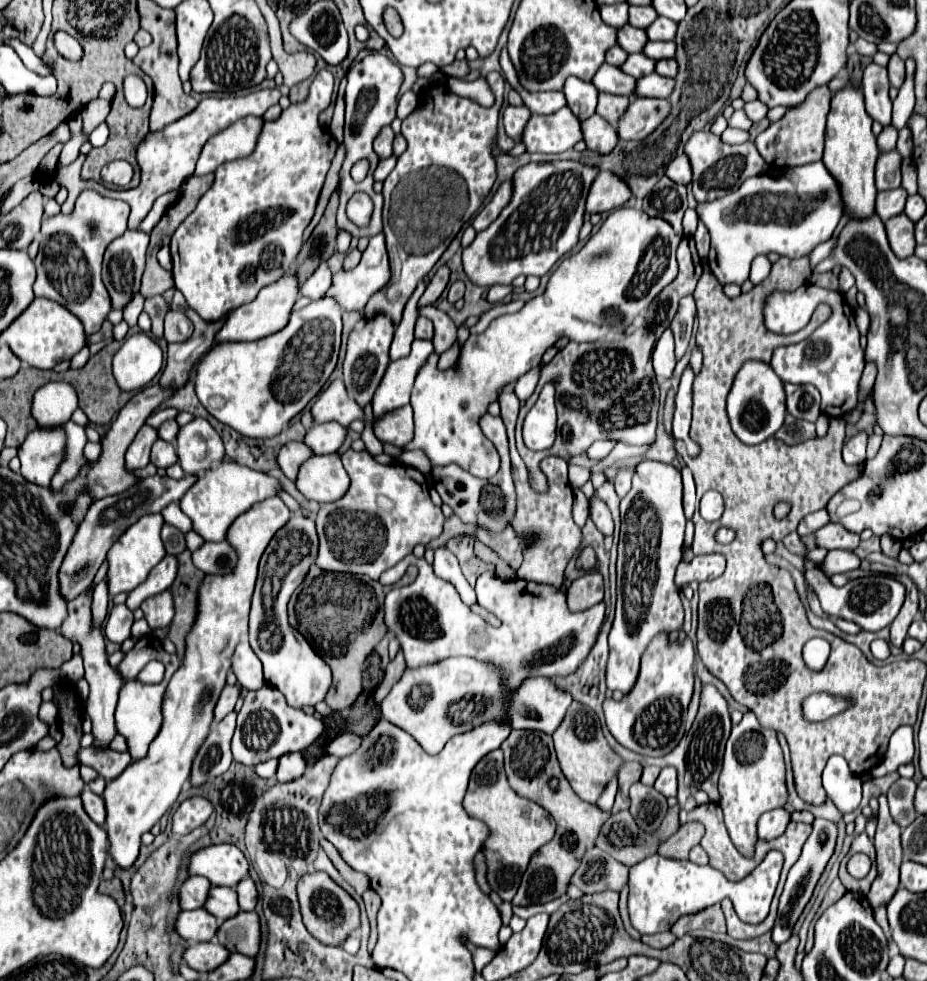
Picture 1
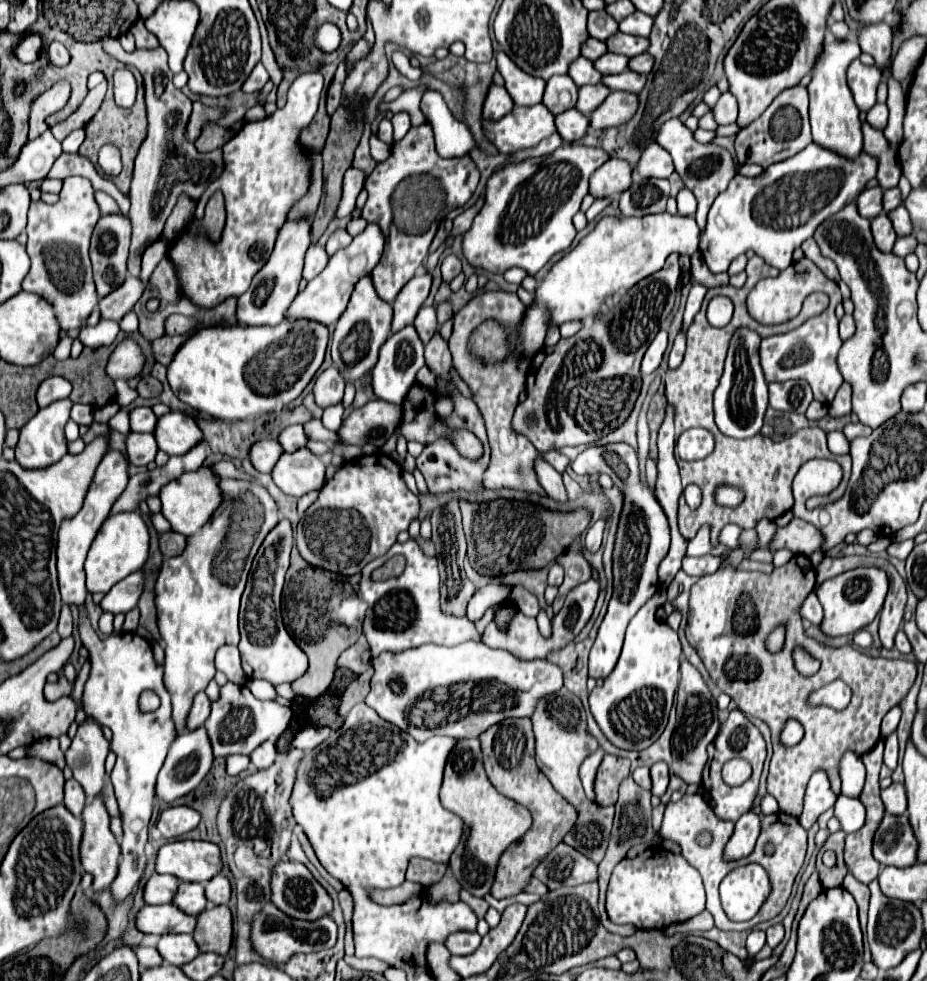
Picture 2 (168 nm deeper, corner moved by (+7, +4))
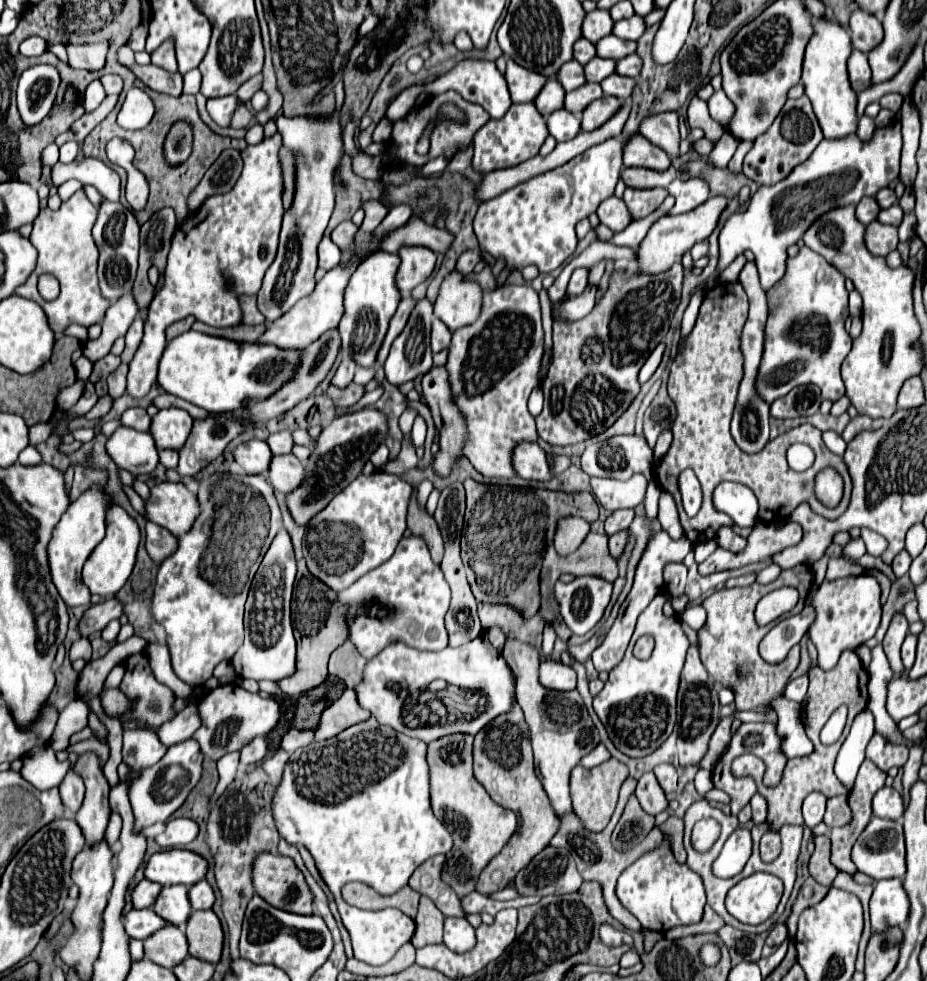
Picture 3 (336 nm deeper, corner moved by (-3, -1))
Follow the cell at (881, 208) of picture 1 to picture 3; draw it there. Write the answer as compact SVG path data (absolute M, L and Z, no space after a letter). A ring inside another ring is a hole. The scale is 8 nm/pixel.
M868 196L862 198L862 200L858 202L858 206L856 206L856 218L858 218L862 224L870 224L872 220L876 220L878 212L880 212L880 206L876 204L874 198L868 198Z

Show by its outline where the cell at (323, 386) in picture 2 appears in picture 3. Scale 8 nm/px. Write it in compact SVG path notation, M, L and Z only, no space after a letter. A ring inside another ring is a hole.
M344 358L344 360L340 362L340 366L338 366L334 378L332 378L332 384L340 386L340 388L348 386L348 384L352 382L352 378L354 378L354 370L356 370L356 366L358 366L358 364L354 364L354 360Z

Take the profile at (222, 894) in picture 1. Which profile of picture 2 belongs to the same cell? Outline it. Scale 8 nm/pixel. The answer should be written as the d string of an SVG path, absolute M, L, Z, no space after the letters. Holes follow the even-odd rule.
M180 883L178 893L174 897L174 905L180 907L188 915L200 915L200 911L204 911L208 905L208 899L204 895L204 885Z

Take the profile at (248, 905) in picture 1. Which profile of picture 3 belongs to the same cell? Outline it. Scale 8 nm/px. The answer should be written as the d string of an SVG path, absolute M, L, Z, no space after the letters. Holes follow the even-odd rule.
M206 880L190 886L190 906L192 910L210 910L214 904L214 890Z

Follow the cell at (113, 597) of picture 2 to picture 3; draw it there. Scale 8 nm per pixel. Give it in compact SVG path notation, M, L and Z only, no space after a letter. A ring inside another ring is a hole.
M108 598L104 602L100 602L100 604L90 606L82 614L82 618L78 622L78 632L80 632L82 638L88 638L90 634L100 632L110 620L120 618L120 616L122 616L122 604L118 600L114 600L114 598Z

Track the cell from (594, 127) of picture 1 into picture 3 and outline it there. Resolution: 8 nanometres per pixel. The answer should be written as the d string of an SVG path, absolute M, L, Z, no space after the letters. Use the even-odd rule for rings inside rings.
M562 108L562 110L546 116L546 128L548 128L550 136L556 138L556 142L572 140L580 132L580 116L574 116L572 112L566 112Z

